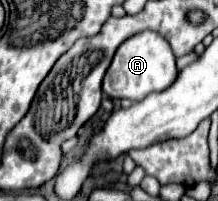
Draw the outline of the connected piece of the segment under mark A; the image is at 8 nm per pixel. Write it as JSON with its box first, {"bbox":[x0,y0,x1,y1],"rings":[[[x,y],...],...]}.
{"bbox":[102,30,176,102],"rings":[[[146,30],[130,36],[130,40],[124,40],[118,46],[118,52],[114,52],[114,60],[110,62],[110,68],[106,70],[106,76],[102,80],[102,90],[110,98],[128,98],[136,102],[150,92],[160,92],[168,88],[176,80],[176,74],[176,58],[170,44],[162,36],[158,36],[158,32]]]}

